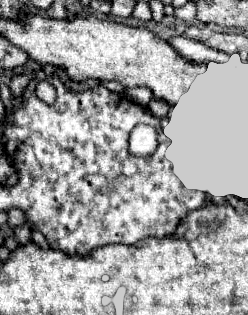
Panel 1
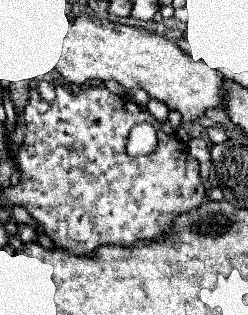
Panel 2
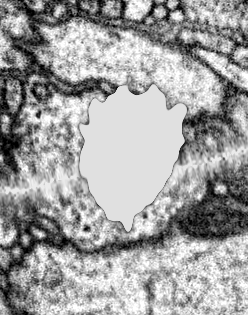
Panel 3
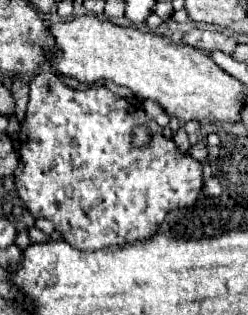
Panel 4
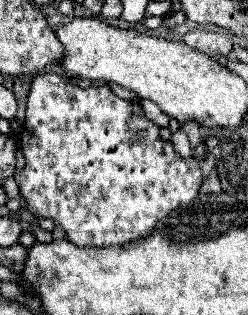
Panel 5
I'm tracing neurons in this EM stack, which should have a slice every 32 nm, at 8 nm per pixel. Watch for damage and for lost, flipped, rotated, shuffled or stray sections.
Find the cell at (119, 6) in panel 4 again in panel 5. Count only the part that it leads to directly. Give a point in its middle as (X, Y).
(112, 8)

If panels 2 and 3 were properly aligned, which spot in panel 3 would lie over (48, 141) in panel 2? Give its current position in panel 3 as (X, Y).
(42, 143)

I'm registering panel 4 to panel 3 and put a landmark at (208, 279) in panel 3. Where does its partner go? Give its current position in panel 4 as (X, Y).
(202, 280)

